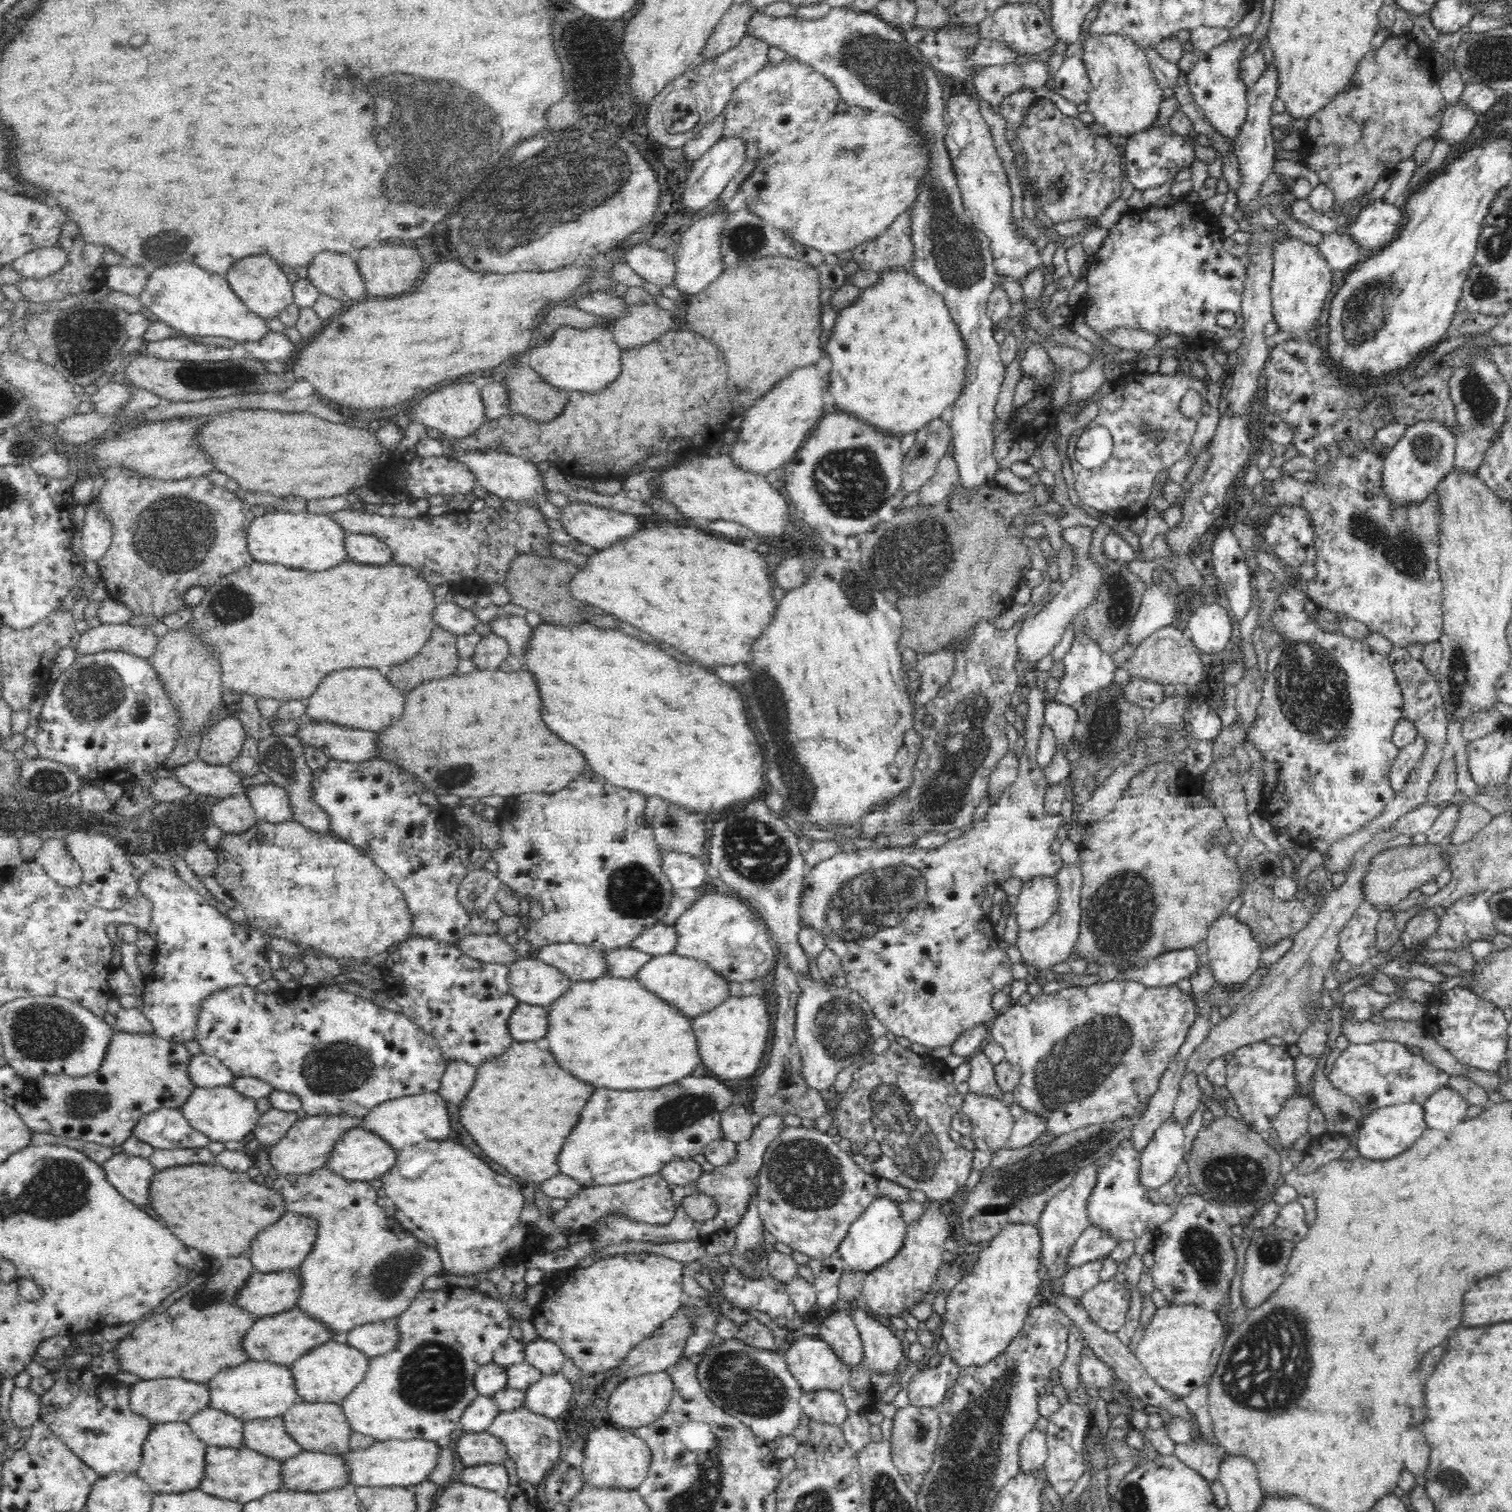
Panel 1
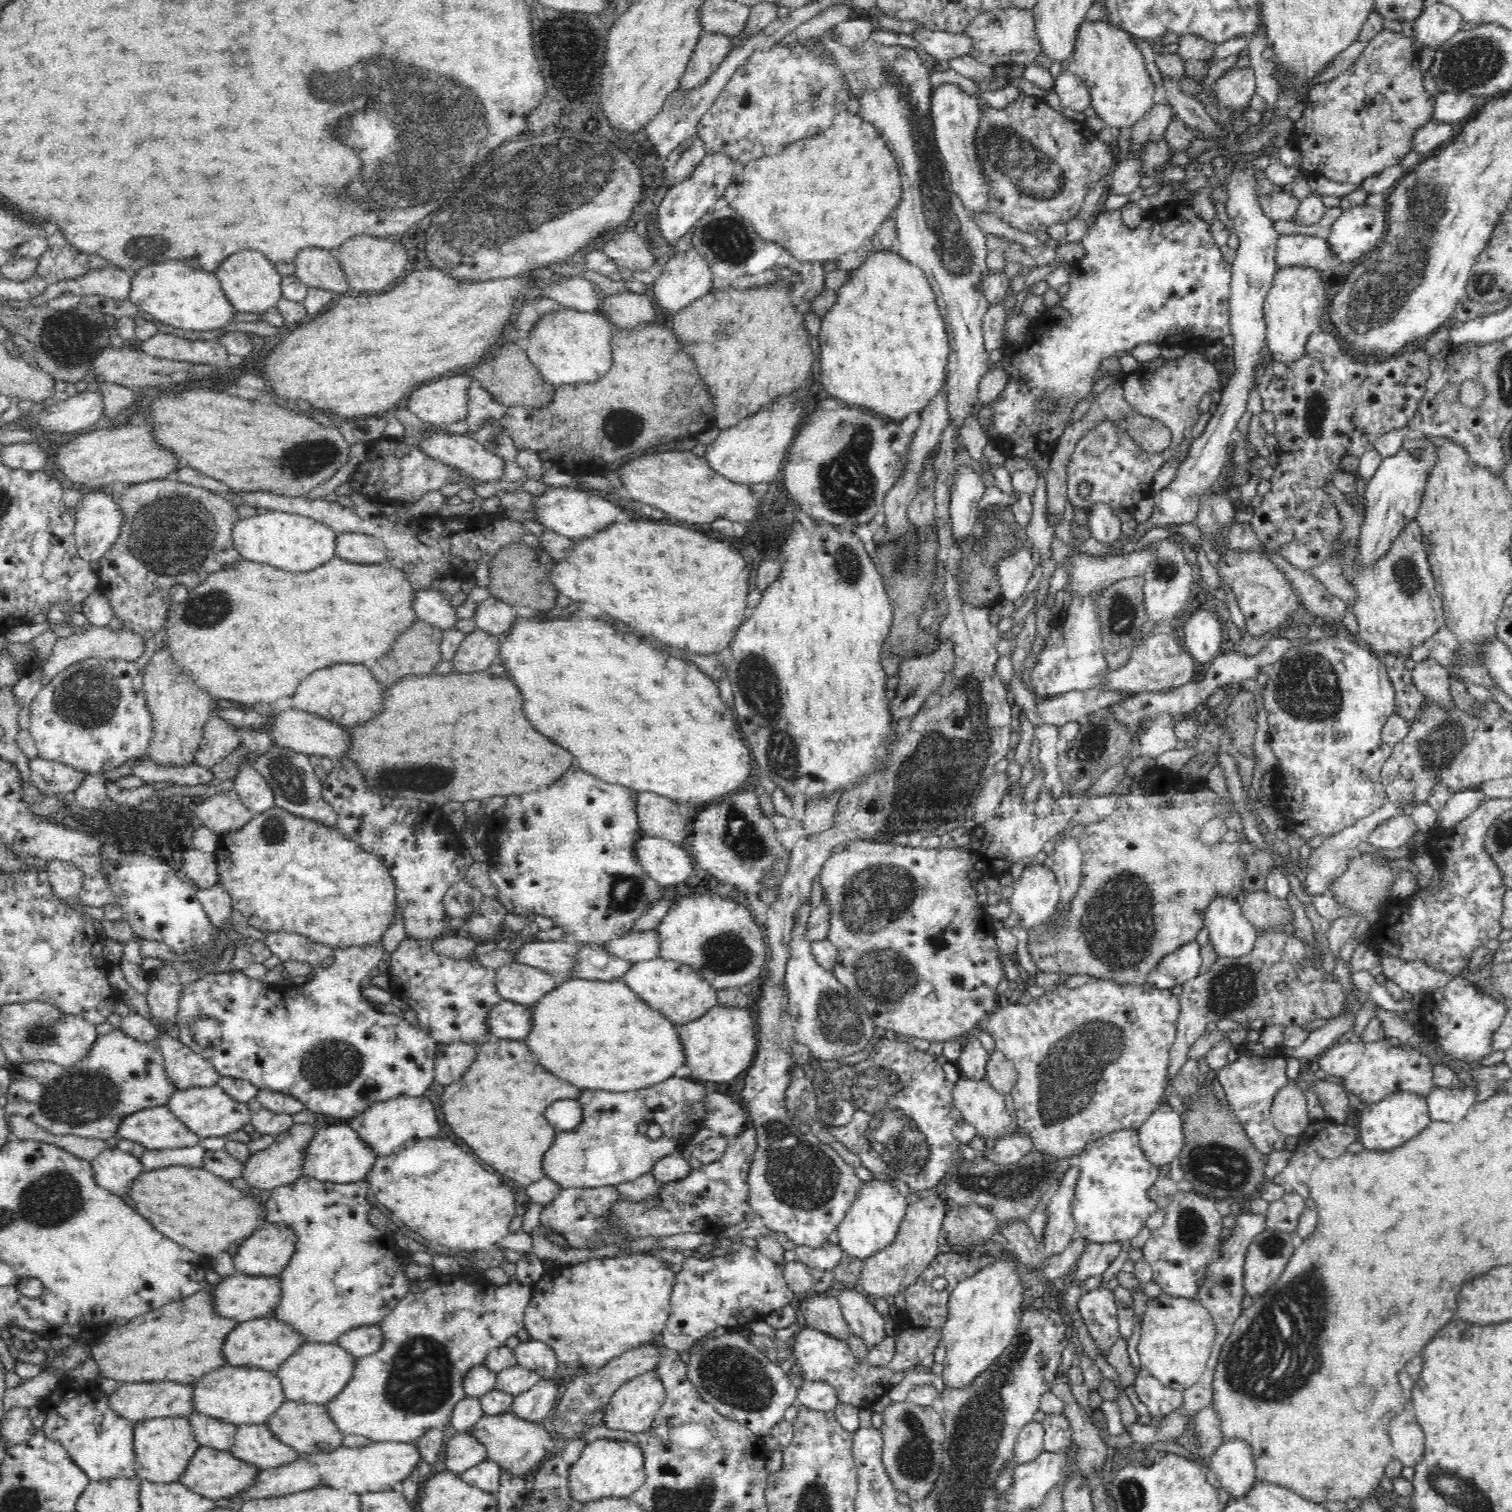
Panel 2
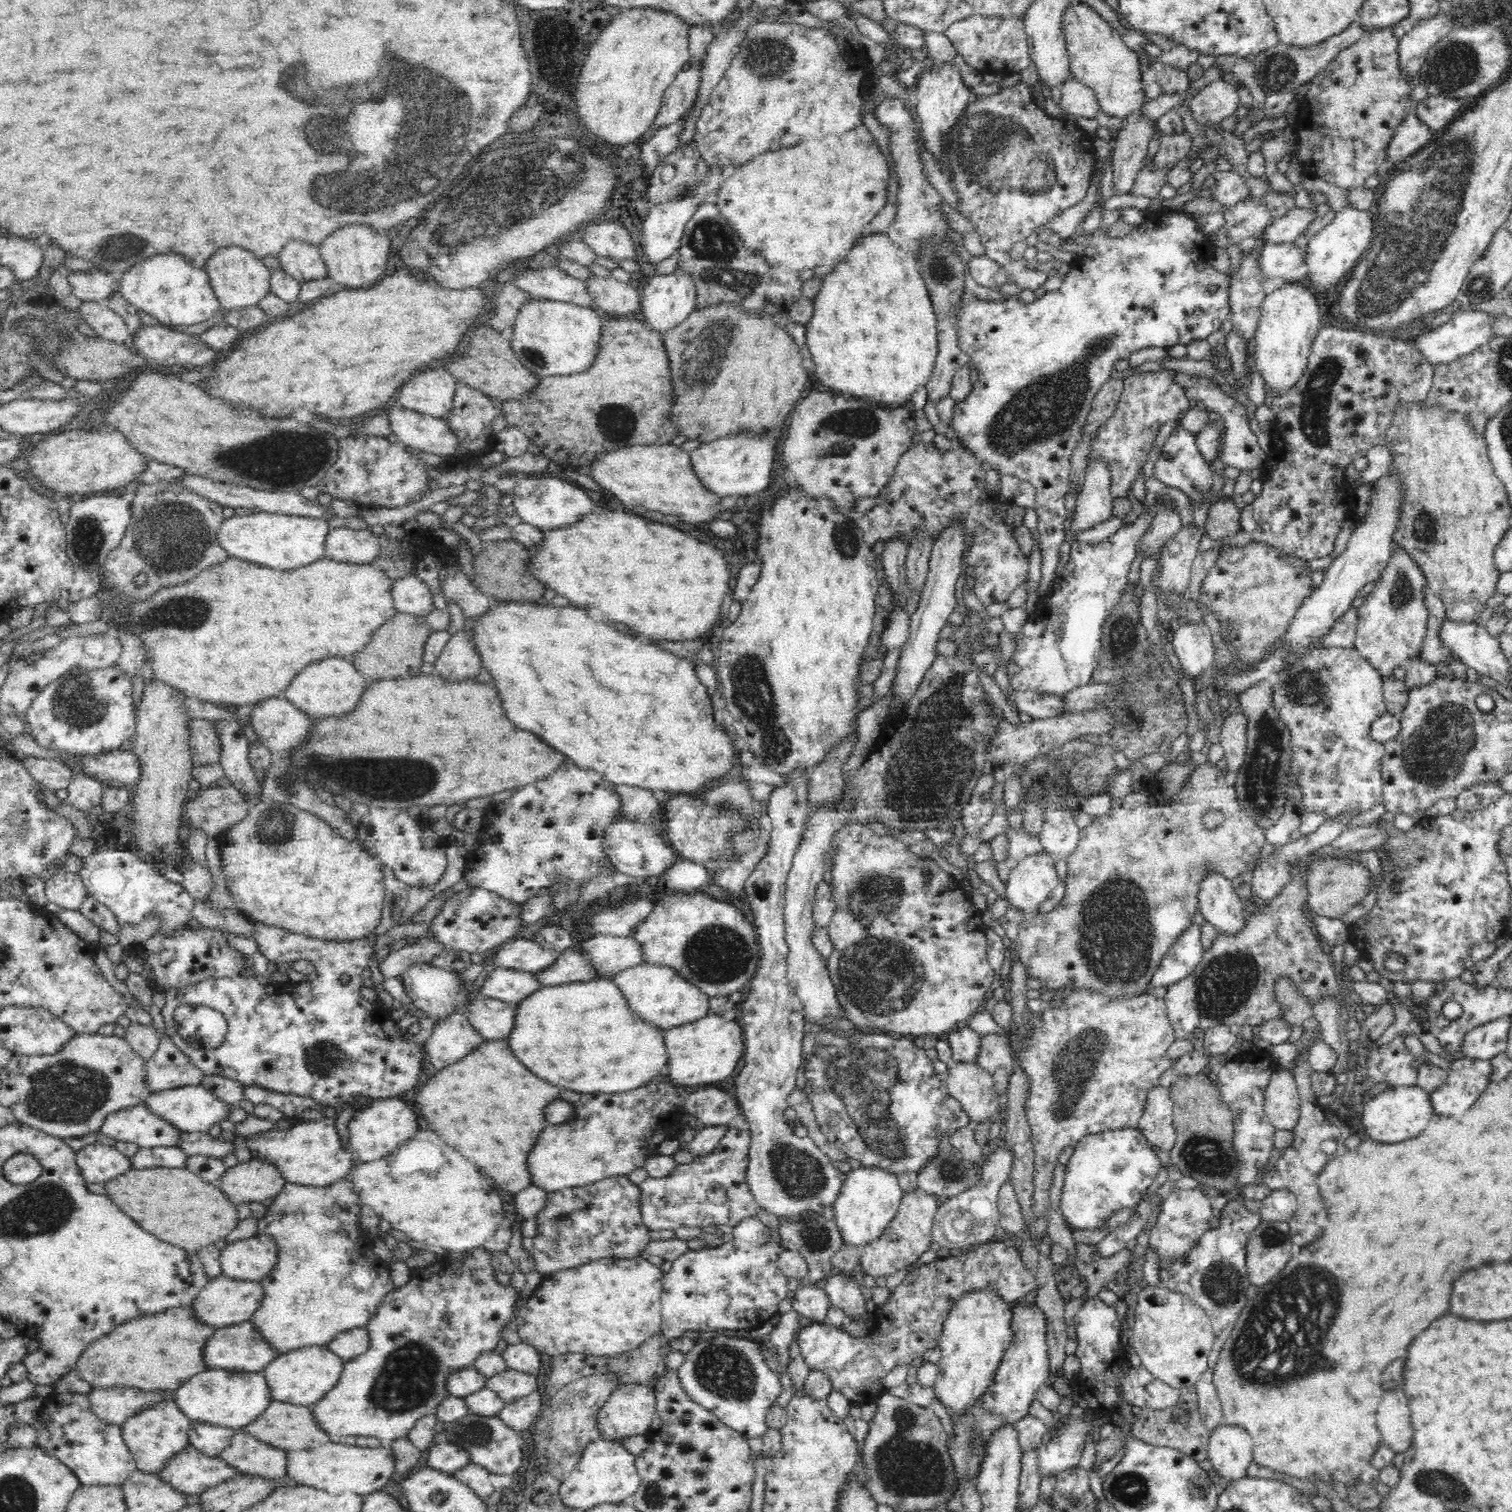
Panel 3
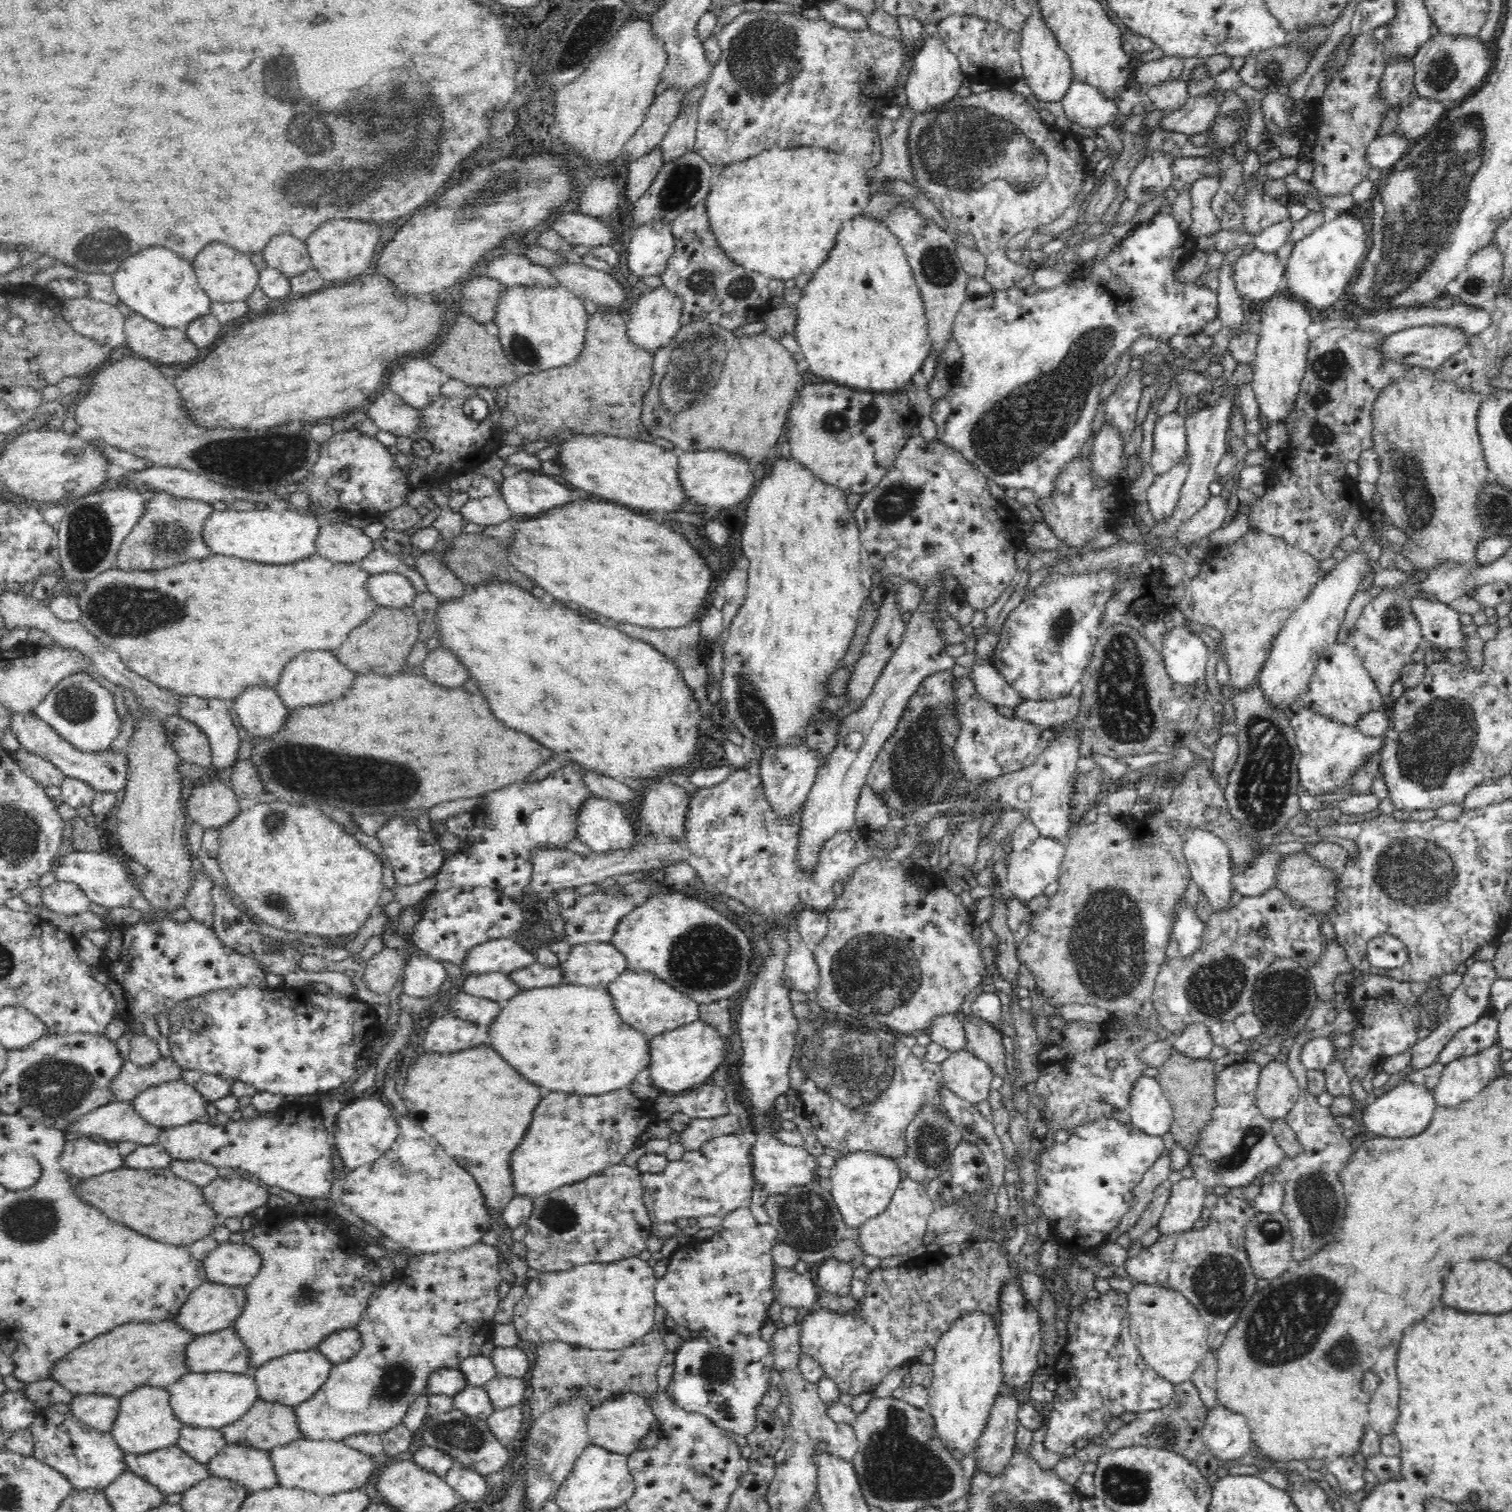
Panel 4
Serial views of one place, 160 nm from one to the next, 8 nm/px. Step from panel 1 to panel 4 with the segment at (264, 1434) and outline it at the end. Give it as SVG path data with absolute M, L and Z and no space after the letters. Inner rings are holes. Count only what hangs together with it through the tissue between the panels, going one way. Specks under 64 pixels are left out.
M228 1443L208 1463L213 1476L229 1478L248 1487L253 1493L278 1485L278 1475L269 1450L242 1443Z

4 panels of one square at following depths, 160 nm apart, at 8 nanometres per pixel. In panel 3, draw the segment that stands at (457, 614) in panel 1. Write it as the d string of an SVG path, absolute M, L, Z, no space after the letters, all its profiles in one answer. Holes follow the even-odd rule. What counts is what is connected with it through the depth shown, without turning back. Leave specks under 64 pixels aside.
M416 576L394 580L393 596L396 609L400 613L428 616L436 610L432 593L432 590Z

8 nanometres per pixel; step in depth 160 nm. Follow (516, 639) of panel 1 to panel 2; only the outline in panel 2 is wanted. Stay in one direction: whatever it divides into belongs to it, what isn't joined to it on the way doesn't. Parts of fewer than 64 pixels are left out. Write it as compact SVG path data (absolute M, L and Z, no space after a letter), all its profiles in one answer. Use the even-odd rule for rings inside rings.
M493 597L478 603L477 608L478 613L474 616L476 628L485 630L499 639L506 638L512 632L519 618L512 605Z

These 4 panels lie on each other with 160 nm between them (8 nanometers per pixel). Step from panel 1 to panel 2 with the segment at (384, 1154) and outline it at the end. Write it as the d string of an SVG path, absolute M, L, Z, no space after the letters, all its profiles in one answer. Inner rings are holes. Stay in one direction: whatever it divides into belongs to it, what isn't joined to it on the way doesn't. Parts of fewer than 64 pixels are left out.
M326 1125L317 1130L316 1138L311 1142L307 1151L307 1160L304 1172L312 1175L322 1182L339 1182L350 1184L352 1182L364 1181L372 1172L378 1161L379 1155L369 1147L358 1133L348 1125Z

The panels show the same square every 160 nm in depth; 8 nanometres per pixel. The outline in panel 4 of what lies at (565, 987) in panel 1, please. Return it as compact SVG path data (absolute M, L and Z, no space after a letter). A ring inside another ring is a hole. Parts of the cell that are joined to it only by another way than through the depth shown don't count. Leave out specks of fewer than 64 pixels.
M493 972L466 975L462 991L472 996L501 1003L514 998L524 989L510 977L510 973Z

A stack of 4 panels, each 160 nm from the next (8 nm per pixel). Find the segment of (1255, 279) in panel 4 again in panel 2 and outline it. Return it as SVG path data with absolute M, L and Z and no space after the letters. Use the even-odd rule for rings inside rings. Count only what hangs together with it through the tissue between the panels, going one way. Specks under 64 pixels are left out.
M1302 234L1281 235L1276 246L1276 268L1302 263L1318 270L1336 266L1338 255L1330 239Z

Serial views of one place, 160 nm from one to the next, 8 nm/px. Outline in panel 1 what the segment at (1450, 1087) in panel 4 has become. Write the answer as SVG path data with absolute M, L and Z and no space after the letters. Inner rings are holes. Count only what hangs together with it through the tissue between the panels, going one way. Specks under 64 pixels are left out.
M1448 1085L1431 1094L1423 1104L1427 1128L1455 1129L1466 1116L1468 1101Z

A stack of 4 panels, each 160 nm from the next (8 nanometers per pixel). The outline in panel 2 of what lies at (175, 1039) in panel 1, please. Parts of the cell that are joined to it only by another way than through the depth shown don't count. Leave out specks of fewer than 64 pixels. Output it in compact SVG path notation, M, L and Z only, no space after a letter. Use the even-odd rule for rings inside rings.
M124 853L121 859L116 860L114 870L106 874L110 877L114 893L121 898L118 904L124 909L124 914L120 920L126 921L140 939L163 942L174 954L174 958L170 958L166 966L152 970L156 979L150 982L150 989L146 994L151 1022L160 1033L168 1033L170 1026L178 1025L180 1001L188 986L208 974L214 974L216 967L220 972L240 972L229 963L233 953L231 940L224 935L222 929L214 925L210 915L202 907L196 896L197 888L187 880L178 878L176 871L157 858Z

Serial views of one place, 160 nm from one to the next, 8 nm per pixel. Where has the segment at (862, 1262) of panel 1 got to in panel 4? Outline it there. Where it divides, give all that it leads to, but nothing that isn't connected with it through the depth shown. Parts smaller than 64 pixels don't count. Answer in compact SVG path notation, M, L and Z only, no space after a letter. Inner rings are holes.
M871 1153L843 1154L830 1169L831 1195L850 1230L860 1230L872 1218L884 1214L901 1180L897 1162Z

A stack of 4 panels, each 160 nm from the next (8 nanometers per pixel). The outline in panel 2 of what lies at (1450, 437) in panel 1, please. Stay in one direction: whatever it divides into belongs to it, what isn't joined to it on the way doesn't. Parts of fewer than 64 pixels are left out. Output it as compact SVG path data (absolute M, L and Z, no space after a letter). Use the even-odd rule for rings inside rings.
M1412 434L1406 439L1396 454L1381 460L1373 477L1366 488L1366 510L1361 526L1359 563L1378 562L1404 530L1417 512L1424 500L1426 484L1434 466L1440 460L1440 447L1430 435Z

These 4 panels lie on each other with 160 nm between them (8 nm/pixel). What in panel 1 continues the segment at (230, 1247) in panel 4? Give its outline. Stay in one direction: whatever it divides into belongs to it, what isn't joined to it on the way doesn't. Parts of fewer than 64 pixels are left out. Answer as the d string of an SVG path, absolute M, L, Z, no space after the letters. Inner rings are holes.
M287 1211L278 1222L274 1222L258 1233L252 1244L249 1258L256 1265L256 1270L263 1273L299 1268L312 1252L312 1248L318 1240L318 1230L320 1230L320 1221L317 1218Z

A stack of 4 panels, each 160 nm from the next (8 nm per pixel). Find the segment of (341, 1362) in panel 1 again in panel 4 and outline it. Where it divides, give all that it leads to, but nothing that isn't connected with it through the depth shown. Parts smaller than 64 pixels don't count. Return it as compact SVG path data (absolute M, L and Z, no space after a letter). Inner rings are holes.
M310 1349L273 1358L261 1364L253 1373L262 1400L296 1407L312 1398L324 1386L334 1365L322 1351Z

